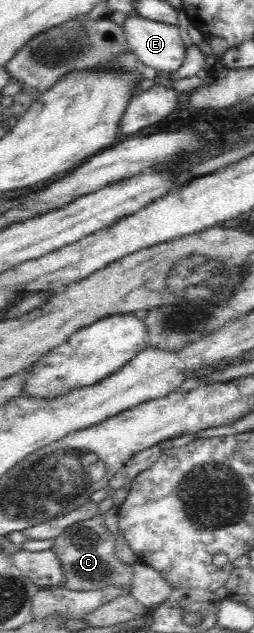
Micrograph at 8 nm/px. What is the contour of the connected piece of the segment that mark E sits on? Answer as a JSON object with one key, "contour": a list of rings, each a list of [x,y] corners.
{"contour":[[[127,16],[123,26],[128,48],[143,64],[171,75],[181,66],[186,49],[176,25]]]}

